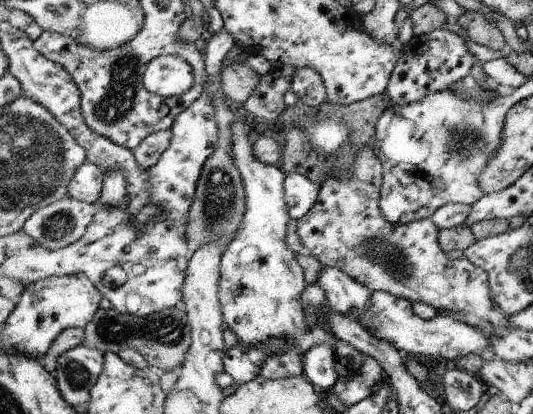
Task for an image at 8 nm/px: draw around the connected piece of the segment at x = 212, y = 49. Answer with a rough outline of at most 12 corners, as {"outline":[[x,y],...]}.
{"outline":[[223,27],[207,37],[202,52],[207,82],[221,74],[221,62],[236,46],[233,35]]}

